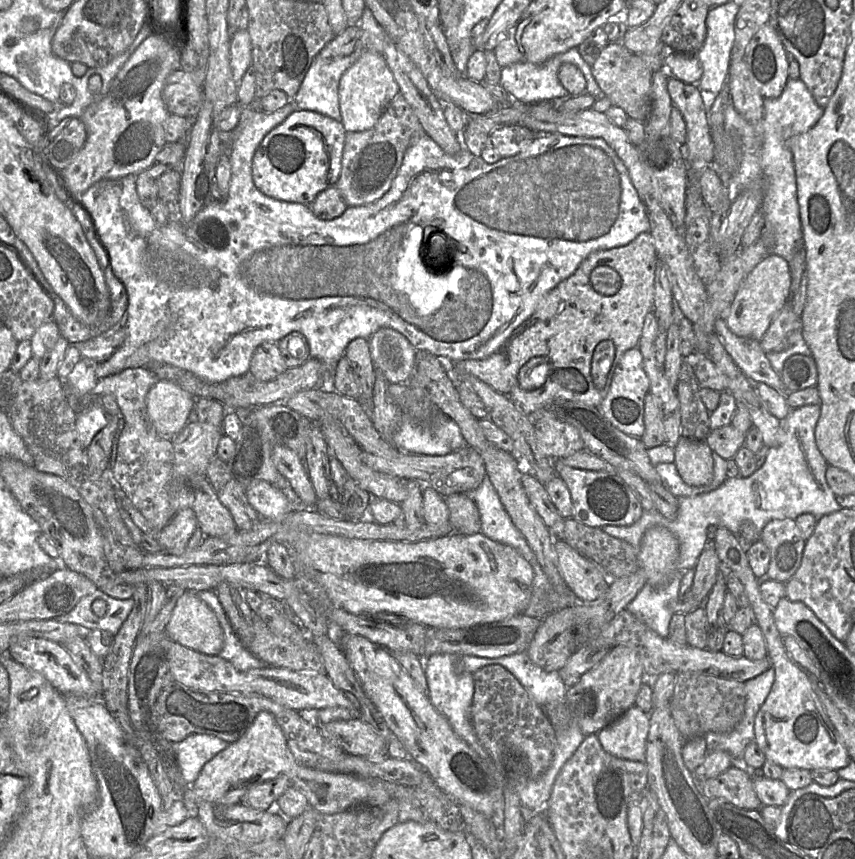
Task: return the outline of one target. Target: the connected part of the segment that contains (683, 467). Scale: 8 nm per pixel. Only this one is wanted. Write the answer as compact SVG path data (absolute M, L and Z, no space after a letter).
M681 437L675 448L674 463L684 482L690 486L704 486L714 474L712 450L705 440Z

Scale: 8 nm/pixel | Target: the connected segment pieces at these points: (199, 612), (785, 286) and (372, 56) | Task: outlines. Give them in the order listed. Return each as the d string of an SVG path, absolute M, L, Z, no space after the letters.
M188 589L177 600L166 634L181 645L210 656L218 655L224 644L215 613L197 592Z
M776 254L762 259L742 282L731 302L725 320L728 328L740 337L760 340L775 315L790 298L791 272L787 260Z
M365 51L342 75L338 92L341 122L345 130L359 132L368 130L377 123L400 89L384 57L375 52Z

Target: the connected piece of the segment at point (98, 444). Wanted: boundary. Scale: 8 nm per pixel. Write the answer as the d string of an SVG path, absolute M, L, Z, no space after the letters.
M122 413L108 418L108 425L96 434L87 448L90 463L98 472L103 472L111 464L112 444Z

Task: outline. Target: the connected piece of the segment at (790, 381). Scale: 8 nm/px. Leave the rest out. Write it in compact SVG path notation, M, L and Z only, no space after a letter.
M801 354L792 355L785 361L780 378L787 392L816 386L818 372L813 357Z

